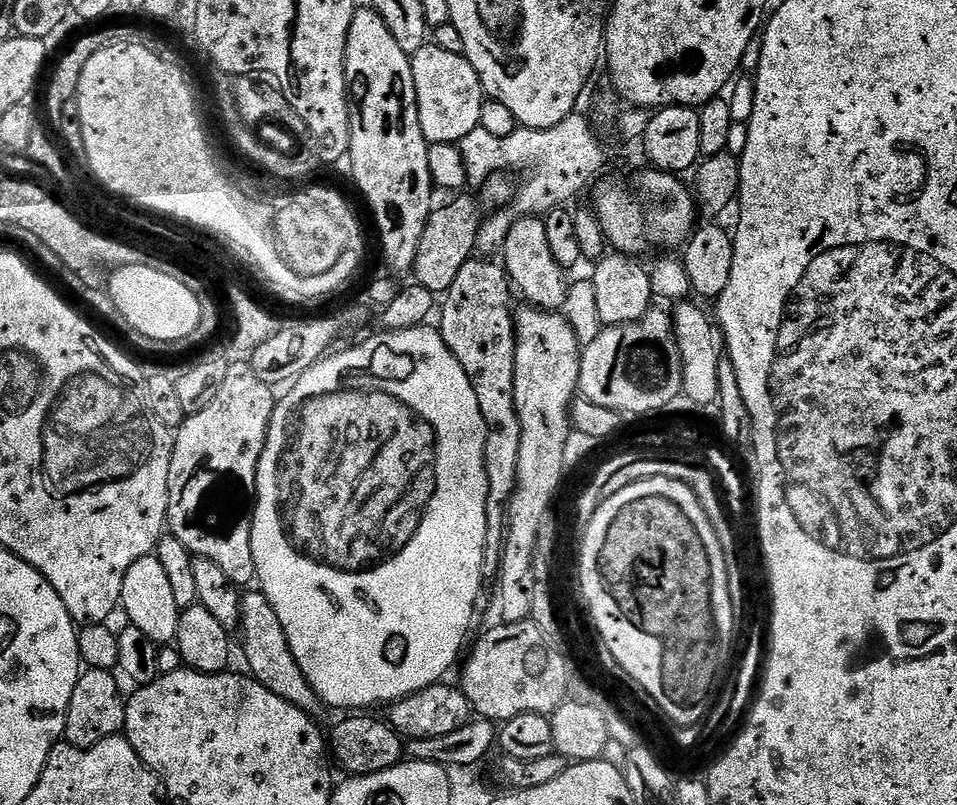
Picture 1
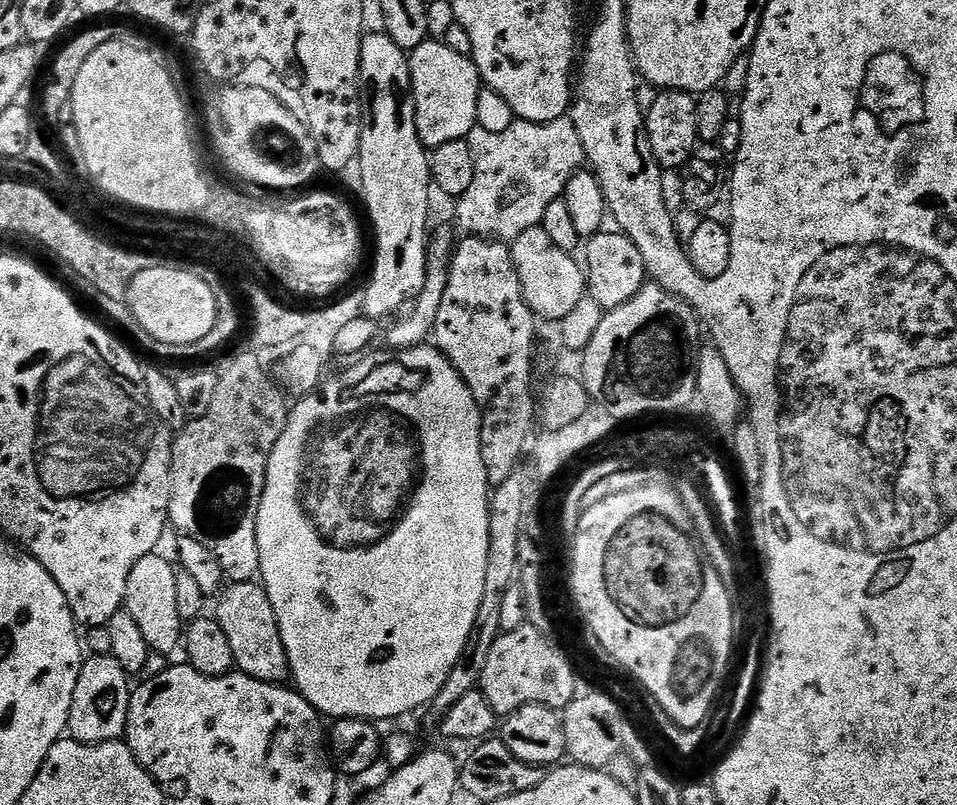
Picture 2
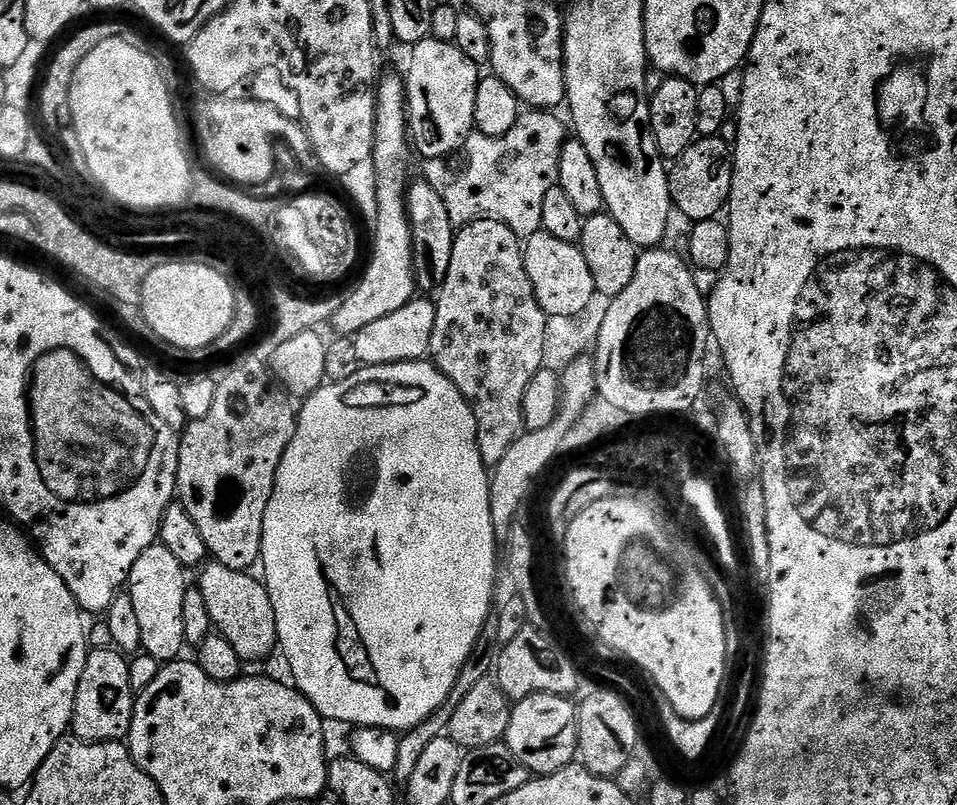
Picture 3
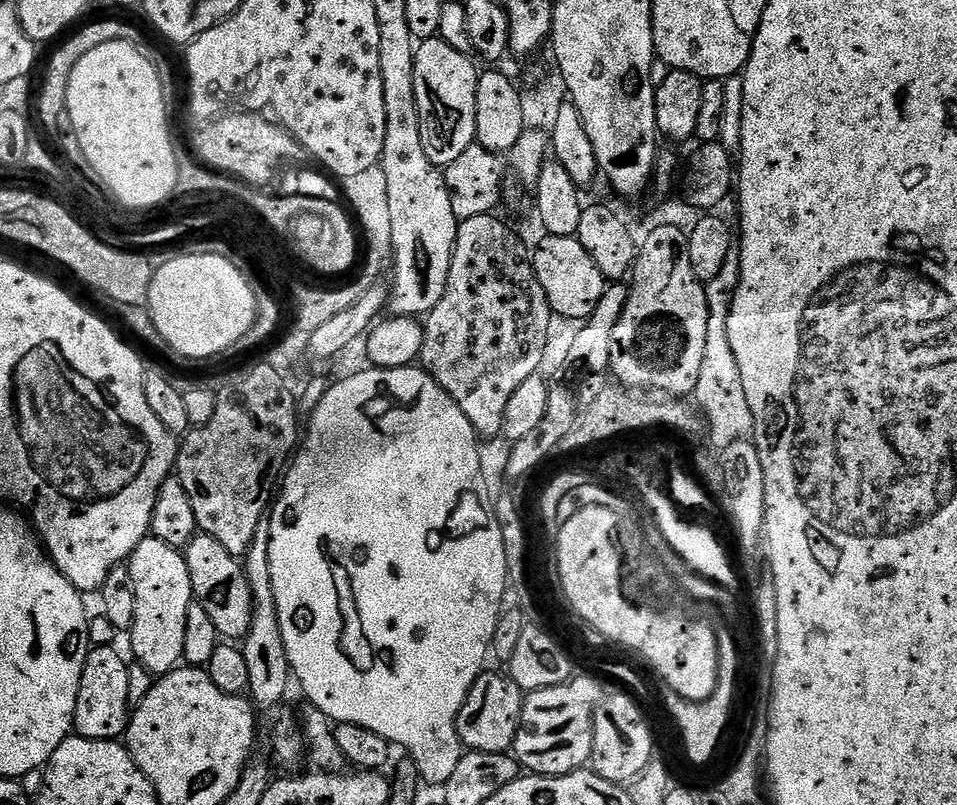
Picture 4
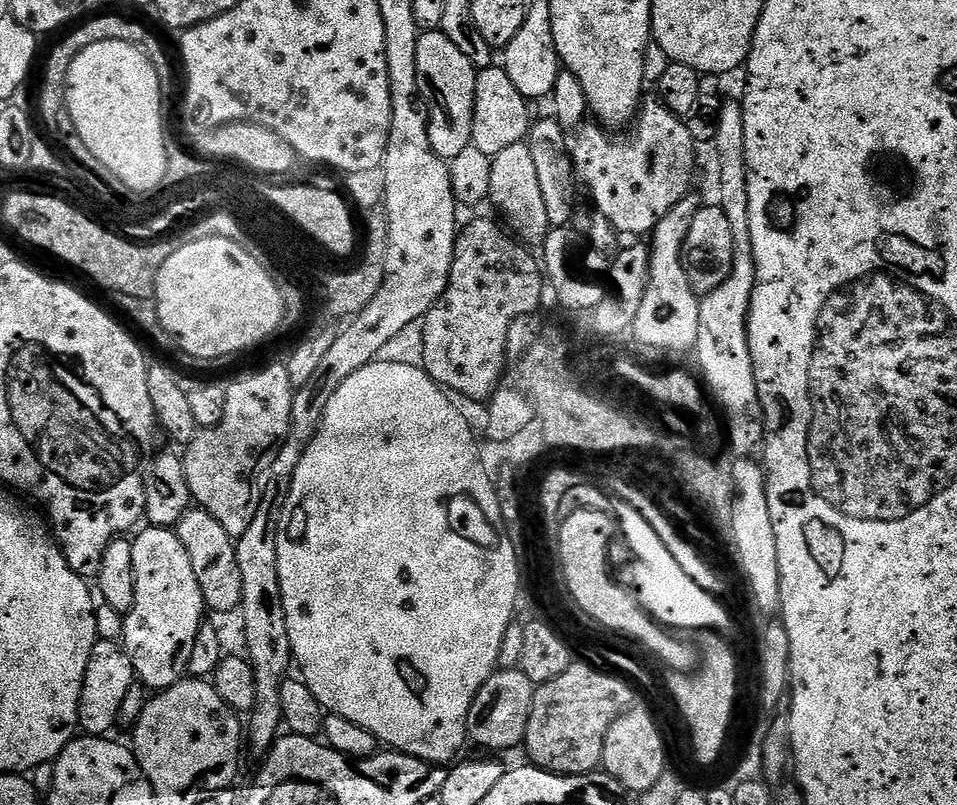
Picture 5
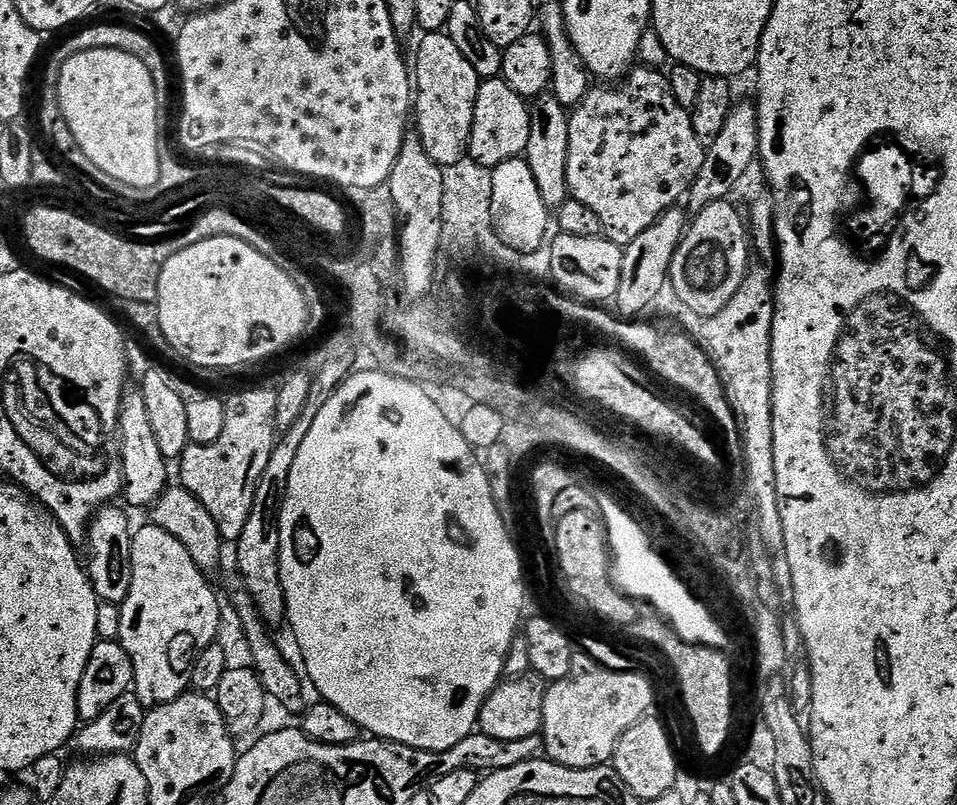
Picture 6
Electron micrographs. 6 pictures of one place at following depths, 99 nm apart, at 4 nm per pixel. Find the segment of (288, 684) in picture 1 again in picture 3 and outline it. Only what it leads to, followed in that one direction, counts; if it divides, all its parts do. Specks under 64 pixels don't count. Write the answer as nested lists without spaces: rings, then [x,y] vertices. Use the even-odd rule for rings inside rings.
[[[208,562],[199,569],[198,587],[202,599],[206,602],[206,610],[210,610],[212,627],[238,654],[241,662],[248,660],[264,660],[278,648],[276,638],[276,619],[274,606],[270,602],[270,594],[259,579],[256,580],[248,572],[230,570],[230,566],[222,566]]]

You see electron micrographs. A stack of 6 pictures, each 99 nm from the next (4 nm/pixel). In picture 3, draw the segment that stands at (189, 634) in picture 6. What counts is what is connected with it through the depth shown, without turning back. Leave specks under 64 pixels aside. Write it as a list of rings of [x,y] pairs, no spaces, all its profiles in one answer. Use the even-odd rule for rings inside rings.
[[[157,542],[147,548],[134,562],[126,585],[126,594],[134,602],[138,613],[138,626],[142,629],[142,649],[147,655],[161,662],[171,662],[185,651],[184,631],[182,630],[182,598],[189,590],[189,581],[184,581],[186,569]]]

